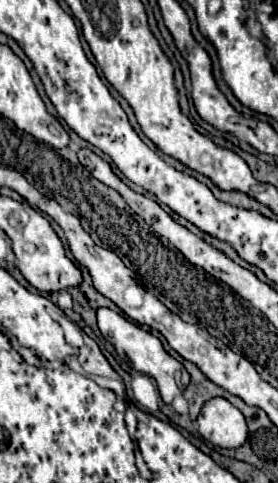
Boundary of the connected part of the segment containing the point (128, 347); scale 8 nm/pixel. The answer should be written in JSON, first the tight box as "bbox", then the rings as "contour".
{"bbox":[98,308,188,404],"contour":[[[106,308],[98,310],[98,328],[100,328],[102,336],[114,344],[116,352],[124,361],[129,362],[131,367],[138,370],[138,372],[142,372],[142,374],[146,374],[146,376],[156,380],[160,396],[162,396],[162,400],[166,404],[170,404],[178,392],[186,390],[186,386],[188,386],[186,368],[162,348],[162,342],[154,334],[142,330],[132,320],[120,316],[118,312],[106,310]]]}

